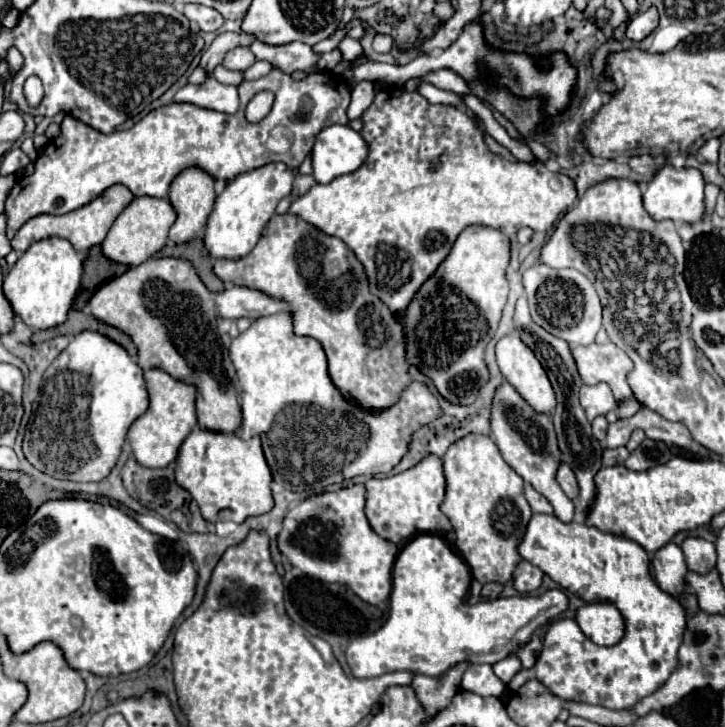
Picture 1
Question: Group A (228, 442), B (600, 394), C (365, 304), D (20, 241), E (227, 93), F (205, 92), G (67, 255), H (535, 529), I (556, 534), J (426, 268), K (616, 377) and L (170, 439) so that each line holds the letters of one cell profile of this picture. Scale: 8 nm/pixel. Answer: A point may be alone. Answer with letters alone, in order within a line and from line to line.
A
B
C
D
E F
G
H I
J
K
L

